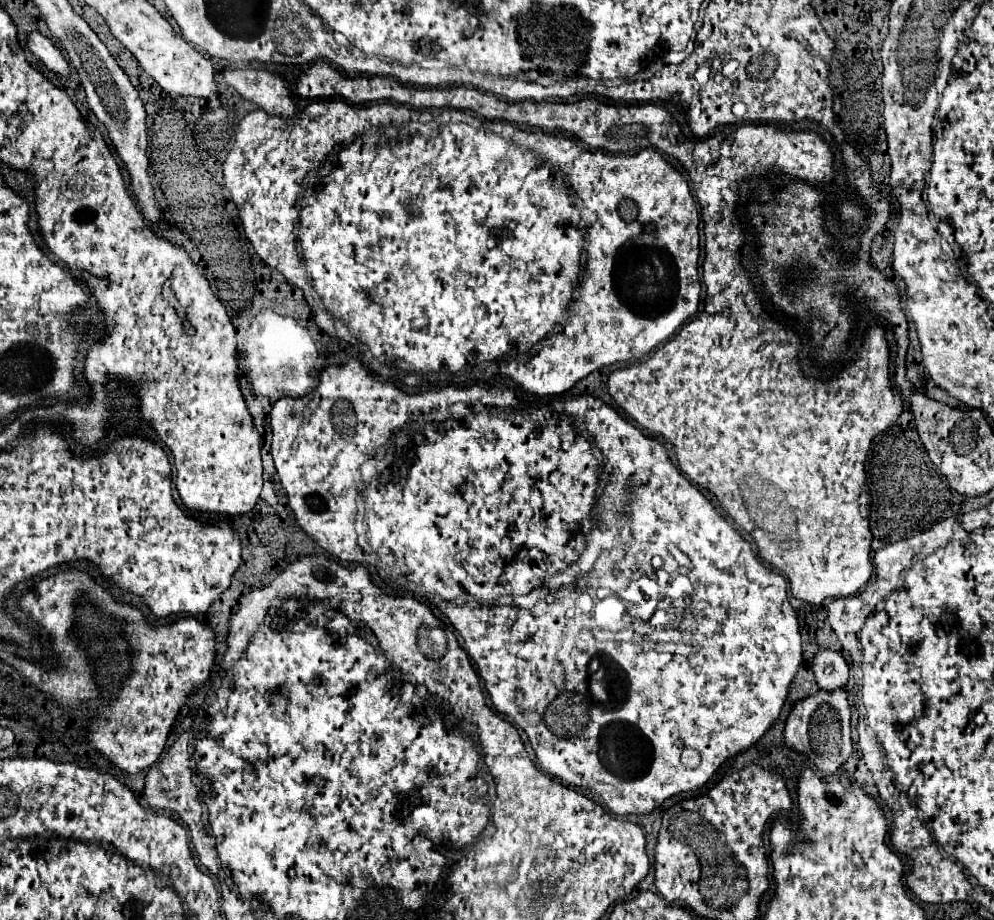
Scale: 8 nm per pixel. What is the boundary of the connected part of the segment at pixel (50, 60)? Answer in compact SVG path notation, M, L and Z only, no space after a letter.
M33 31L27 39L27 47L45 63L45 67L49 67L53 73L59 73L61 77L69 77L71 75L71 65L67 61L67 57L63 55L63 51L45 35L41 35L39 31Z

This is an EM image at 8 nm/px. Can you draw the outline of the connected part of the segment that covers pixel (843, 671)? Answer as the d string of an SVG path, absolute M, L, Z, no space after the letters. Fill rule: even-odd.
M823 649L817 653L817 657L813 661L813 671L817 677L817 685L823 691L843 689L849 681L847 661L843 659L841 653L831 651L831 649Z

